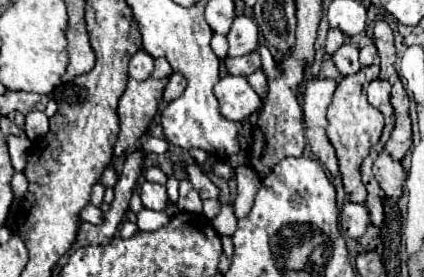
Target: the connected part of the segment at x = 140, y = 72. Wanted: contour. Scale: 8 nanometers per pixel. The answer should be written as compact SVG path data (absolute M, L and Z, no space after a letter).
M139 49L129 61L129 75L137 81L143 81L151 77L151 73L153 73L153 57L147 51Z

